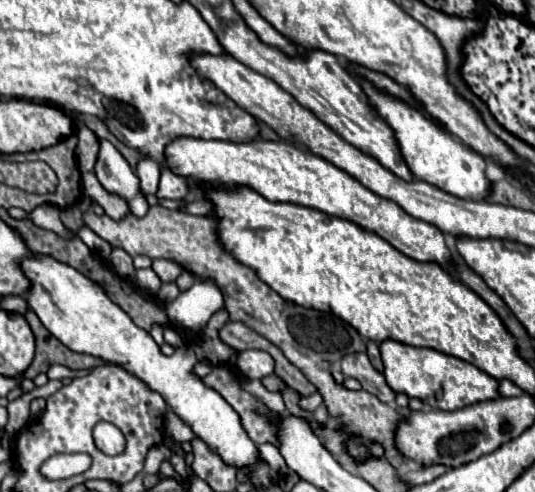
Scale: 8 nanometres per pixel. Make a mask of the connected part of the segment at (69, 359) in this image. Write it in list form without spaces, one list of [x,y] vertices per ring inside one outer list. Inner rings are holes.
[[[27,310],[25,314],[33,334],[35,334],[35,342],[37,342],[37,350],[35,350],[35,358],[31,362],[31,366],[23,372],[25,378],[29,380],[35,380],[37,374],[41,372],[47,372],[49,366],[53,364],[63,364],[67,368],[95,368],[95,366],[101,366],[101,364],[107,364],[105,360],[97,360],[95,356],[89,356],[89,354],[77,354],[69,348],[65,348],[65,344],[61,344],[41,322],[39,318],[35,316],[33,310]]]

